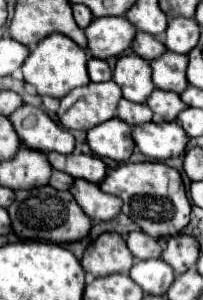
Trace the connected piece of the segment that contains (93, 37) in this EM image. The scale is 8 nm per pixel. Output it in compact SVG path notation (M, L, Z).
M124 16L94 18L84 32L88 38L90 54L104 60L120 56L136 36L136 28L132 28L132 24L128 24Z

